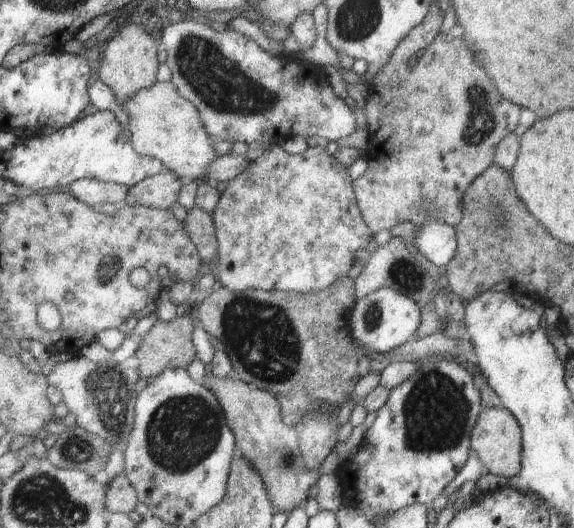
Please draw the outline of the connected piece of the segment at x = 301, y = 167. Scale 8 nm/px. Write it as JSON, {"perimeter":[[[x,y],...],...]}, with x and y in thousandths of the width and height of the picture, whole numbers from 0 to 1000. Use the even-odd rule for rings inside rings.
{"perimeter":[[[477,273],[456,299],[437,307],[429,322],[415,331],[408,341],[399,343],[395,358],[385,371],[387,383],[373,402],[373,417],[378,424],[382,447],[382,496],[373,508],[382,515],[382,527],[394,545],[411,553],[425,553],[432,547],[484,549],[498,553],[524,553],[530,557],[547,557],[561,553],[570,545],[578,545],[592,530],[603,527],[620,491],[620,477],[627,472],[641,470],[643,462],[653,458],[655,441],[641,428],[639,415],[634,413],[632,400],[625,388],[625,375],[618,360],[618,341],[610,333],[606,318],[599,314],[585,294],[571,292],[571,284],[561,278],[537,278],[521,294],[498,288],[490,273]]]}

